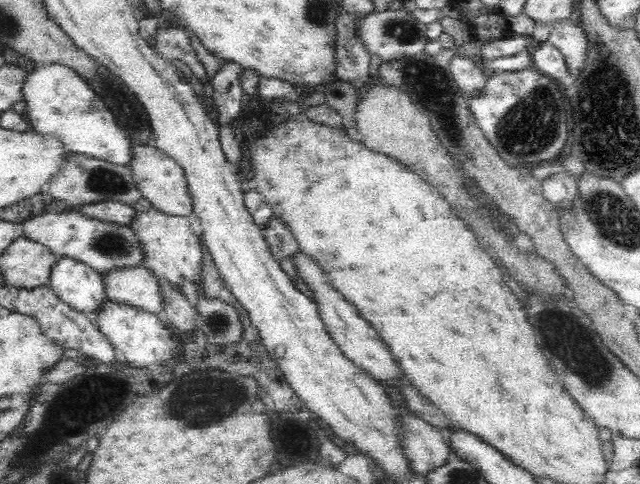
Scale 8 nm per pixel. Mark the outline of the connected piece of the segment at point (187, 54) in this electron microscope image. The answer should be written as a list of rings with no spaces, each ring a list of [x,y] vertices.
[[[172,25],[161,27],[154,36],[154,49],[167,61],[182,61],[194,70],[196,75],[204,77],[204,69],[198,60],[187,32]]]

